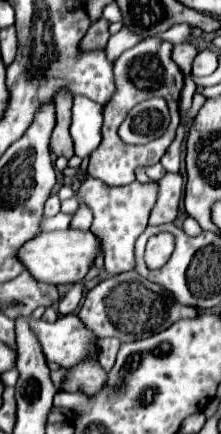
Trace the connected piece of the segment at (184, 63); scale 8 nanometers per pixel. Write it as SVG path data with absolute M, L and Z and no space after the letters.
M184 42L184 44L176 44L174 50L172 50L172 60L178 64L178 68L184 72L184 74L190 74L190 66L192 66L192 60L194 56L198 54L198 50L190 44L190 42Z

